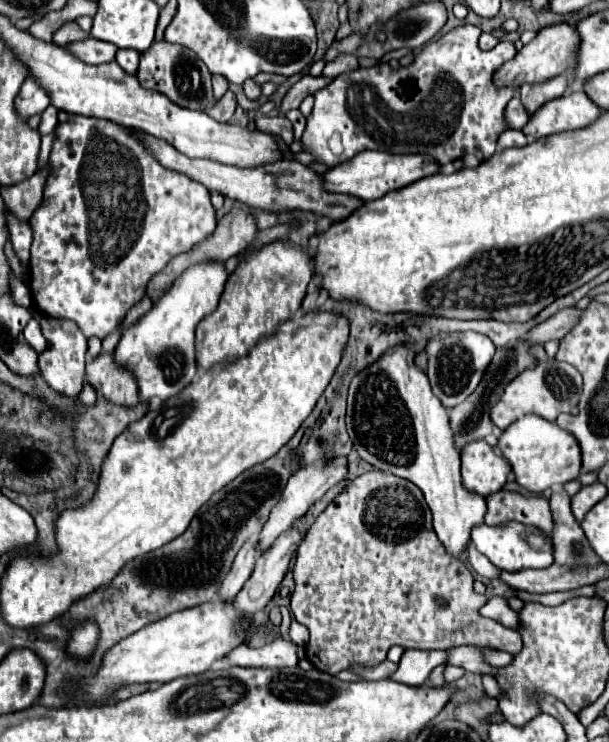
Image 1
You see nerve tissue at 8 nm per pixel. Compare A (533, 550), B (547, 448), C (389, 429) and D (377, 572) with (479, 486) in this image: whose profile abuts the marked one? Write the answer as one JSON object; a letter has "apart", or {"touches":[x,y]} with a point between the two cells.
{"A":"apart","B":{"touches":[505,458]},"C":{"touches":[461,481]},"D":"apart"}

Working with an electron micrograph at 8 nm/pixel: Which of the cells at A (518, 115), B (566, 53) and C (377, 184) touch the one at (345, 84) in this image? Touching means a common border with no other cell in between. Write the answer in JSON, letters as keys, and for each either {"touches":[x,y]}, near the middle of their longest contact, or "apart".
{"A":{"touches":[505,109]},"B":{"touches":[497,70]},"C":{"touches":[392,154]}}

